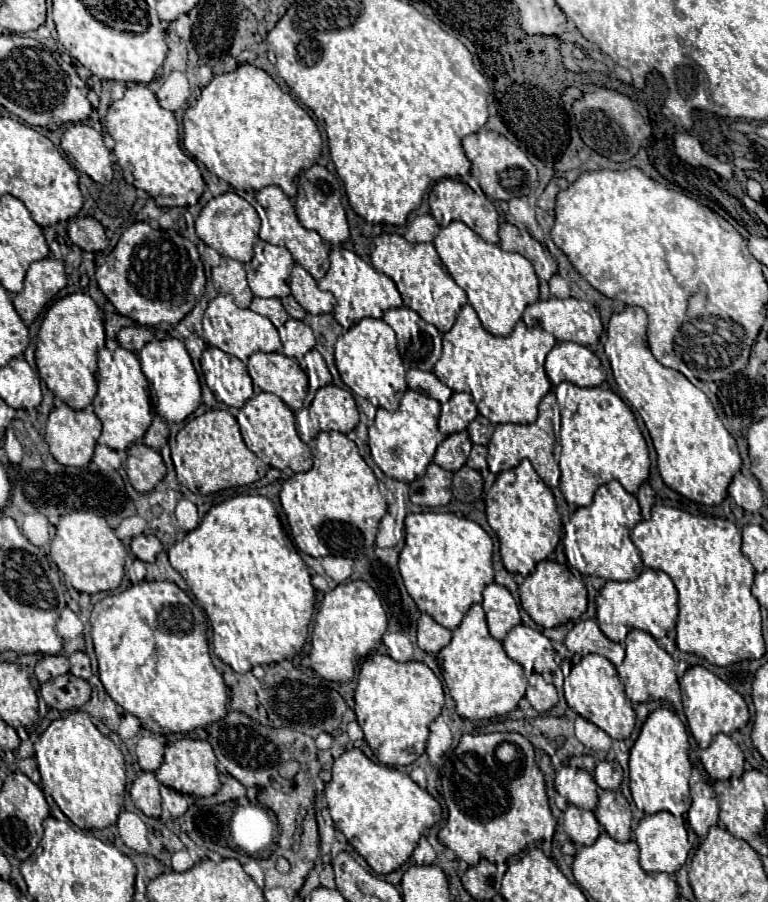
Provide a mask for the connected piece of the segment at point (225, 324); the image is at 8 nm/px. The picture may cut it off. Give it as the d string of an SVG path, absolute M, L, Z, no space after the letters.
M217 296L209 302L205 316L203 316L203 332L205 332L205 340L211 346L221 348L223 352L231 356L237 356L241 362L247 362L247 358L255 352L279 352L281 350L281 338L273 322L253 310L243 310L235 306L231 296Z

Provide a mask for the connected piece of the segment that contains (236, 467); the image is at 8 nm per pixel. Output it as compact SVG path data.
M209 410L189 420L177 434L177 448L171 450L171 458L177 480L197 496L253 484L267 472L267 464L245 446L239 424L227 410Z

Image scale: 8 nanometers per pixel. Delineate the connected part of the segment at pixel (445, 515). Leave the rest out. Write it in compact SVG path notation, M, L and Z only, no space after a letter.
M451 512L407 514L405 548L399 556L399 570L417 608L447 630L455 630L471 604L483 600L483 588L494 581L491 554L491 536L469 518L459 518Z

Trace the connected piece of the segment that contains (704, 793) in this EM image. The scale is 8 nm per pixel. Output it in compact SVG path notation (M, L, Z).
M697 780L691 784L691 798L693 802L691 802L687 820L693 832L702 841L705 836L707 837L707 830L719 820L719 802L713 794L713 788L703 780Z

